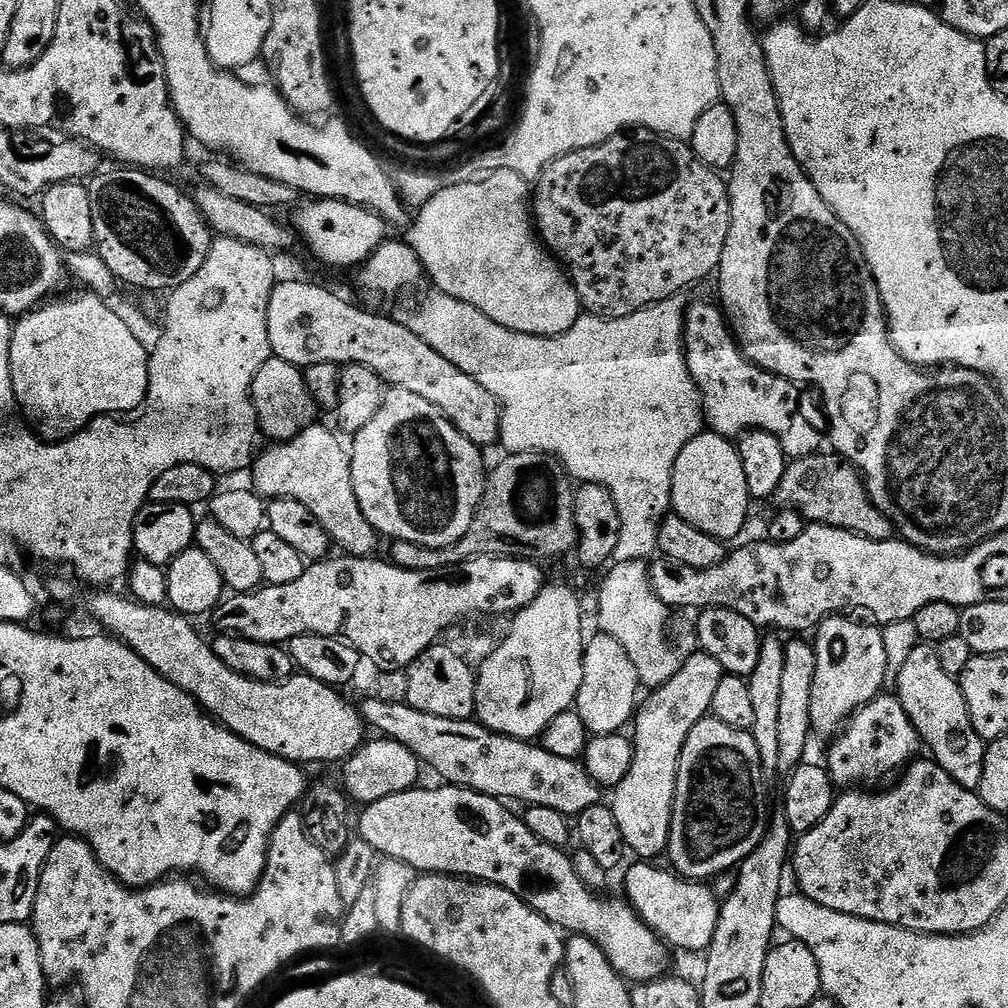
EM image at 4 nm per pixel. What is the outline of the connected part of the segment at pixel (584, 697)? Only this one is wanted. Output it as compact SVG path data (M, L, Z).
M603 634L589 639L584 645L584 665L582 666L582 686L576 695L574 710L582 718L592 736L609 736L611 732L623 733L624 727L633 723L638 711L638 697L642 685L630 654L622 650L619 642Z

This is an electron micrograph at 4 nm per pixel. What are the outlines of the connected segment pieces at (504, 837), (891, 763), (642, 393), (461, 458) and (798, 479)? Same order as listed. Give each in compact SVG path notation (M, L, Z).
M417 786L409 792L399 792L390 798L367 805L360 816L359 839L365 840L381 857L406 862L420 874L439 874L467 878L473 882L497 884L522 898L542 918L568 934L590 938L606 954L606 958L628 982L658 980L665 975L669 945L665 944L646 922L632 909L627 899L603 900L603 895L587 888L572 865L572 857L565 849L555 848L530 834L519 815L511 812L507 803L469 788Z
M895 694L875 696L865 708L859 708L829 744L832 745L828 748L826 767L832 783L840 790L879 785L876 784L879 780L903 773L922 752L918 730L914 722L910 722L910 714L902 710L902 702Z
M435 294L436 296L428 296L420 304L420 309L413 314L412 317L406 320L406 325L409 330L413 331L423 342L426 342L427 346L430 346L431 350L436 350L438 354L446 358L447 361L452 362L454 366L462 370L462 373L468 374L474 378L474 381L480 382L482 386L486 388L494 396L497 402L500 404L500 416L501 416L501 428L499 447L504 447L505 453L511 454L513 452L545 452L551 456L556 457L557 460L563 464L564 469L572 477L573 481L580 484L597 484L598 486L606 486L606 490L610 490L610 494L614 494L614 506L618 506L618 518L622 522L622 530L618 534L618 547L614 549L612 560L617 564L622 562L638 562L639 560L647 561L649 558L657 555L660 543L658 542L658 534L660 533L660 524L664 521L664 517L672 512L672 479L674 478L674 462L678 462L678 454L682 454L684 447L690 443L695 436L700 435L702 429L705 427L706 421L704 418L704 404L700 400L700 391L690 370L688 369L688 357L684 350L684 314L686 311L686 300L683 295L672 296L668 300L664 300L661 304L655 304L650 306L646 310L638 310L638 314L630 314L626 318L614 318L613 320L607 320L606 318L598 318L597 316L590 316L587 314L581 314L574 322L574 326L570 326L570 330L566 330L562 334L557 336L531 336L530 334L522 334L521 332L515 332L510 330L506 326L498 326L498 322L494 322L490 318L486 318L486 314L482 314L482 310L474 310L474 306L470 306L466 302L462 302L458 298L453 296L445 296L443 294Z
M393 387L385 393L378 414L374 414L374 418L370 418L370 422L366 422L366 426L362 426L362 430L355 433L353 440L356 441L350 444L350 455L352 458L354 494L358 498L358 506L362 506L362 514L366 514L370 526L376 529L381 537L388 536L389 541L405 540L431 548L444 548L448 544L458 542L462 538L462 534L466 534L466 530L470 530L470 522L478 510L486 483L485 453L474 442L470 442L465 434L460 433L434 405L419 397L418 394L411 393L410 390Z
M817 454L791 461L785 467L784 477L774 497L775 503L780 503L781 509L793 508L805 521L813 524L841 528L871 540L893 539L892 524L869 498L860 469L839 454L824 455Z

